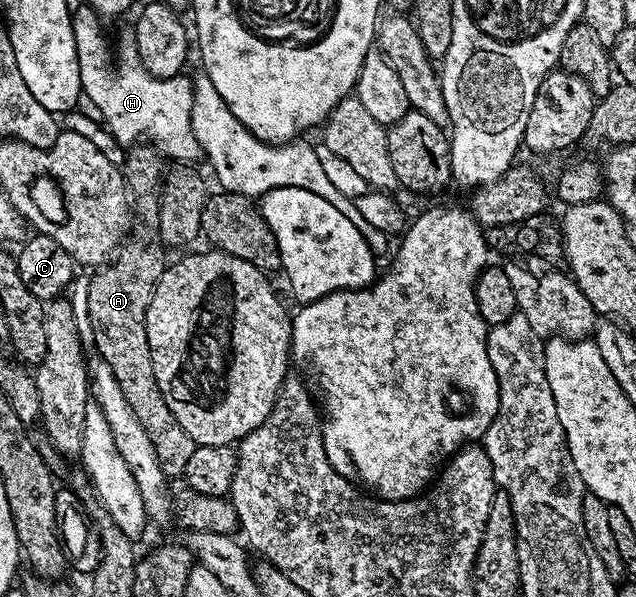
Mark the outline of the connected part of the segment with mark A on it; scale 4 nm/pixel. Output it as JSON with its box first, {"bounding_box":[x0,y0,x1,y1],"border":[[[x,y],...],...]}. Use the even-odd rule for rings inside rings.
{"bounding_box":[88,145,196,476],"border":[[[132,145],[127,148],[122,164],[124,181],[130,196],[130,207],[134,212],[134,222],[127,232],[126,238],[114,252],[114,258],[105,262],[103,266],[95,272],[96,275],[88,283],[88,323],[92,326],[92,339],[96,342],[96,351],[99,358],[106,365],[110,365],[110,373],[118,381],[130,409],[134,411],[134,417],[142,423],[142,429],[150,437],[154,445],[154,453],[160,464],[164,466],[165,476],[183,476],[186,469],[186,461],[196,449],[196,443],[178,425],[174,413],[170,413],[170,405],[162,397],[158,389],[158,381],[154,377],[154,361],[150,361],[150,345],[146,341],[146,309],[150,305],[150,297],[156,288],[156,282],[162,277],[166,266],[164,259],[165,244],[160,237],[160,184],[162,182],[162,166],[160,159],[162,155],[156,147],[152,145]]]}

